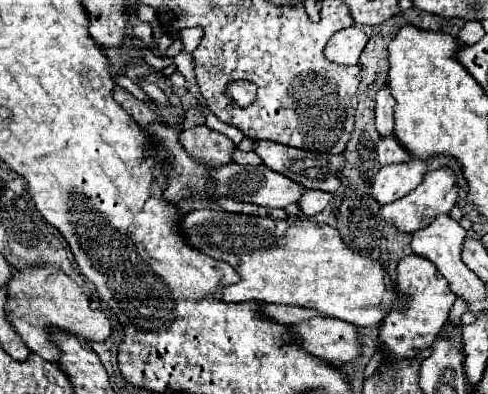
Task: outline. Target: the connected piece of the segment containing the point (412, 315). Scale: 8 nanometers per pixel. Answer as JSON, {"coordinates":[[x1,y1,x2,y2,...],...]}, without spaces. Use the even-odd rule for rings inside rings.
{"coordinates":[[416,253,406,255,398,263,398,287,402,287,398,291,408,299,402,307,394,307,394,311,382,321,380,345,392,355,392,359,412,359,418,349,428,349,432,345,448,319,456,295,450,291,446,279,438,275,436,265]]}

